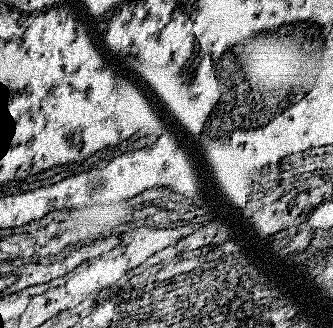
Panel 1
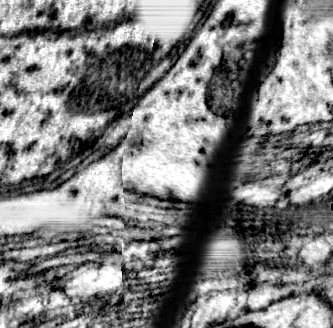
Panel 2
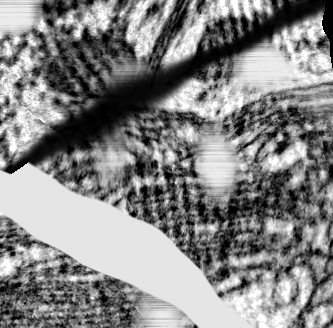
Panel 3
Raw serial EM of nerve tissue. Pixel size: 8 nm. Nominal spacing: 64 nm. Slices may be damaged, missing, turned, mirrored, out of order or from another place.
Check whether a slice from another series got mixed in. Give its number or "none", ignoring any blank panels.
none

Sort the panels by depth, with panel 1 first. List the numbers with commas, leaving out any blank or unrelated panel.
1, 3, 2

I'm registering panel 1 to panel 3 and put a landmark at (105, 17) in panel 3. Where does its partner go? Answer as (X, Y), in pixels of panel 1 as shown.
(130, 33)

